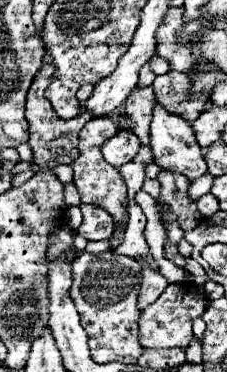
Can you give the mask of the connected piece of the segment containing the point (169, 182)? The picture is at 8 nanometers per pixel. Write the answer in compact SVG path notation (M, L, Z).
M161 169L161 173L157 175L157 181L161 183L161 195L157 199L159 213L163 213L165 209L177 213L179 227L184 232L197 227L197 223L201 221L201 213L199 213L195 201L187 193L189 179L183 177L181 173Z

